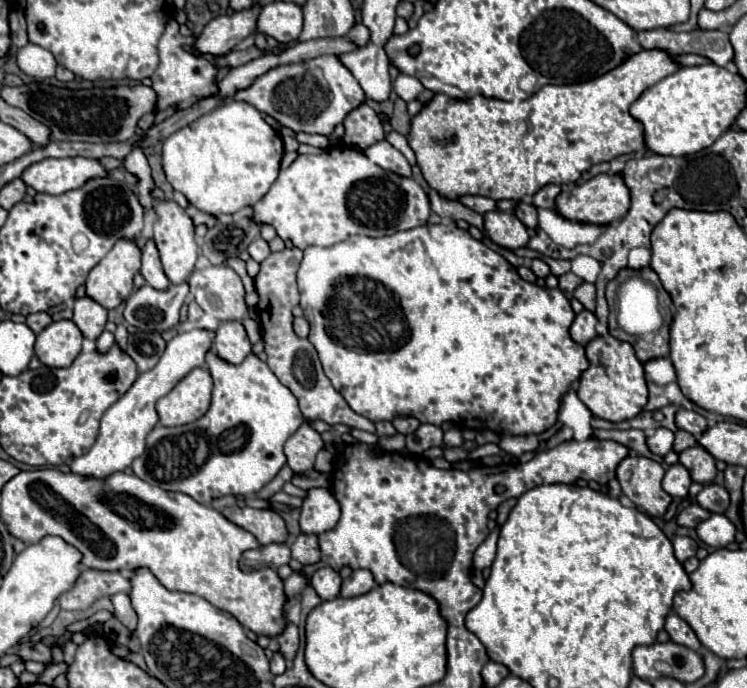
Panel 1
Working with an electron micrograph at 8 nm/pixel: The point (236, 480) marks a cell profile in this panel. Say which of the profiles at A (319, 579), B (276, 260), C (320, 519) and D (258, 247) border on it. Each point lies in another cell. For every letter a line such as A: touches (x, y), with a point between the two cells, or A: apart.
A: apart
B: touches (288, 389)
C: apart
D: apart

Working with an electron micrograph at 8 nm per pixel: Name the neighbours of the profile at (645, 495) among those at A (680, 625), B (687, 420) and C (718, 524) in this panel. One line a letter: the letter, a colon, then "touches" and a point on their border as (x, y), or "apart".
A: apart
B: apart
C: apart

